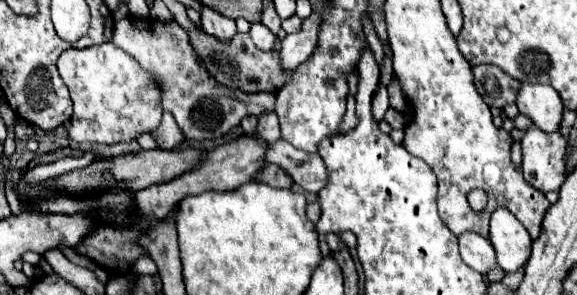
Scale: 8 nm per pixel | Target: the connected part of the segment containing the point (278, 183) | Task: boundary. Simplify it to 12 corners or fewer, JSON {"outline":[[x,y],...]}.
{"outline":[[268,165],[256,181],[270,187],[292,187],[292,179],[276,165]]}

